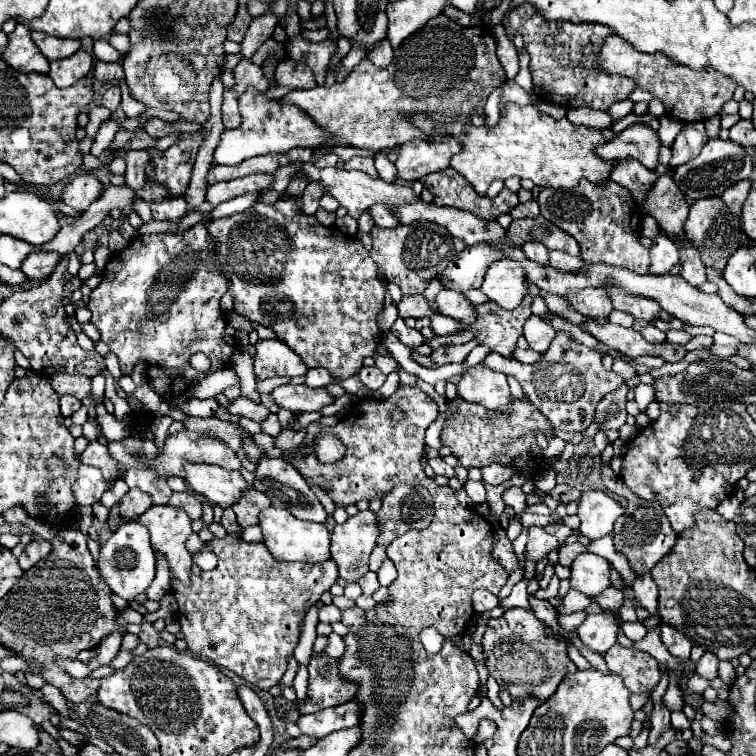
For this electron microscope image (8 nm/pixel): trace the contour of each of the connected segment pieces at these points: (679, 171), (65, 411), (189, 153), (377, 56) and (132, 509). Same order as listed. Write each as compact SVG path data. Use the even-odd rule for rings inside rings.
M713 137L705 143L705 149L701 149L701 153L695 159L691 159L685 165L679 165L673 171L673 181L677 183L681 193L689 195L691 199L701 199L723 195L723 191L733 183L751 177L751 171L753 171L753 155L745 147L733 143L731 139L725 141L721 137Z
M63 395L61 397L61 415L63 417L71 417L79 407L81 407L81 401L75 399L73 395Z
M203 133L199 135L183 135L171 149L167 149L161 157L151 159L155 165L155 177L151 181L165 183L173 197L181 197L187 191L191 169L195 163L195 155L203 141Z
M385 39L385 43L381 43L381 47L377 47L377 51L373 51L373 55L369 59L377 67L387 67L391 63L391 59L393 59L393 47L391 47L391 43Z
M129 489L127 497L121 499L121 515L127 519L135 519L143 515L153 505L151 495L143 493L141 489Z

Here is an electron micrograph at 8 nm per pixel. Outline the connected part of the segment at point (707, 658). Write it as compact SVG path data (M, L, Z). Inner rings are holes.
M705 653L705 655L699 659L699 663L695 665L695 673L697 673L699 677L705 677L705 679L713 681L713 679L717 677L717 663L719 663L719 659L717 659L715 655Z

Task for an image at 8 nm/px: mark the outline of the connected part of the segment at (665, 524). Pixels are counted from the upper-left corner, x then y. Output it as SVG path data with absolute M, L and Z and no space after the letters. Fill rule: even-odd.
M603 467L603 485L609 487L609 493L615 493L617 497L625 499L627 507L625 507L625 513L623 517L619 517L615 521L615 529L613 529L613 541L615 541L615 549L617 553L625 555L627 561L629 561L629 567L635 575L643 575L647 573L661 557L665 557L669 553L669 549L673 547L673 543L677 541L677 533L671 529L671 523L669 519L665 517L661 505L657 501L645 501L645 499L639 499L635 493L631 493L619 475L615 475L611 469Z

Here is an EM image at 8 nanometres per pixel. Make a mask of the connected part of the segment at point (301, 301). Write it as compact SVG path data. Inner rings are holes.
M297 195L279 199L271 205L255 203L249 211L211 221L207 225L207 231L215 241L221 271L229 281L233 311L255 325L271 327L279 339L307 363L307 367L325 367L337 379L347 379L359 373L365 357L372 357L385 375L398 371L401 366L393 357L382 356L375 351L381 339L375 319L383 309L385 287L377 279L377 265L371 255L357 237L345 235L337 227L325 227L313 215L303 215L299 209L301 197Z

